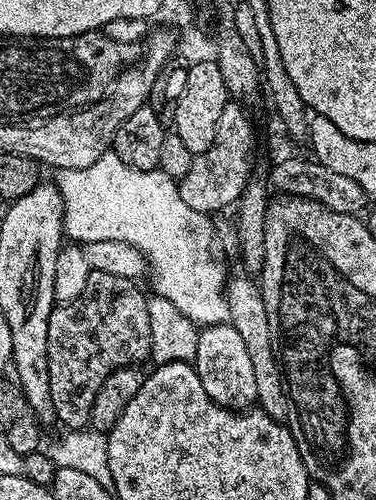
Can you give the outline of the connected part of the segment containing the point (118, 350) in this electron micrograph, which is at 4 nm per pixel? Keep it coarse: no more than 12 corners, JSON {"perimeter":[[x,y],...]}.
{"perimeter":[[90,270],[48,319],[54,416],[90,423],[100,383],[151,356],[147,294]]}

